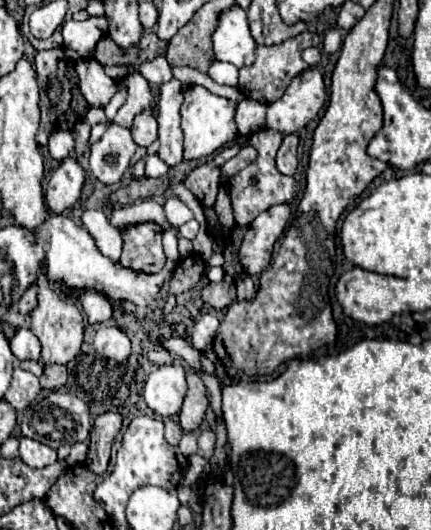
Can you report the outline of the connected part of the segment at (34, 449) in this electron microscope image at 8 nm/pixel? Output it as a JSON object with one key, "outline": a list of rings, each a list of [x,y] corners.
{"outline":[[[20,438],[20,458],[32,468],[44,468],[56,462],[56,450],[32,438]]]}

